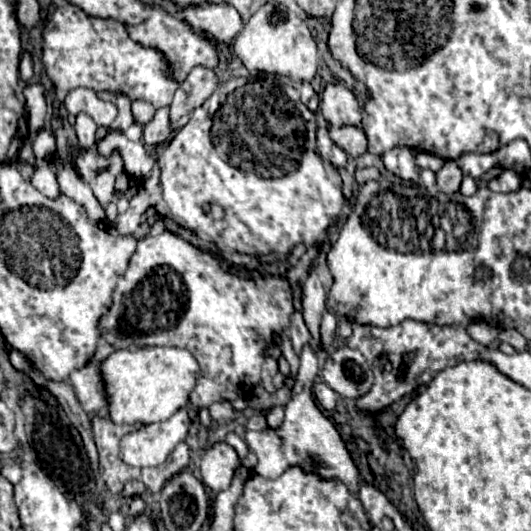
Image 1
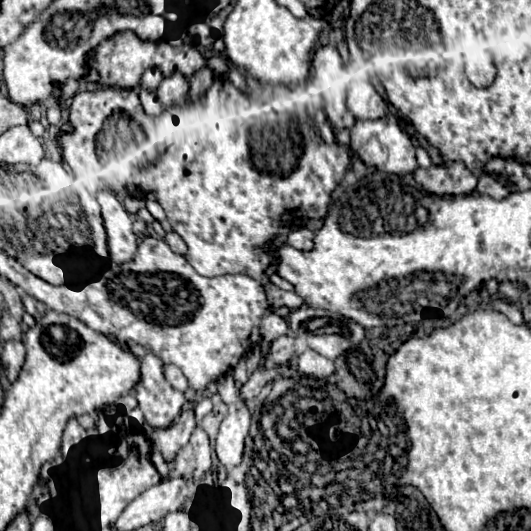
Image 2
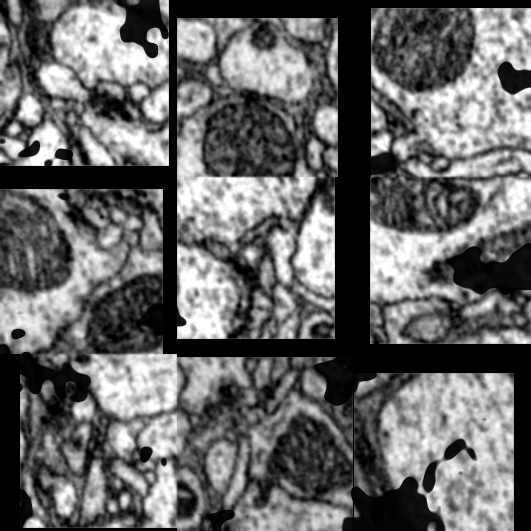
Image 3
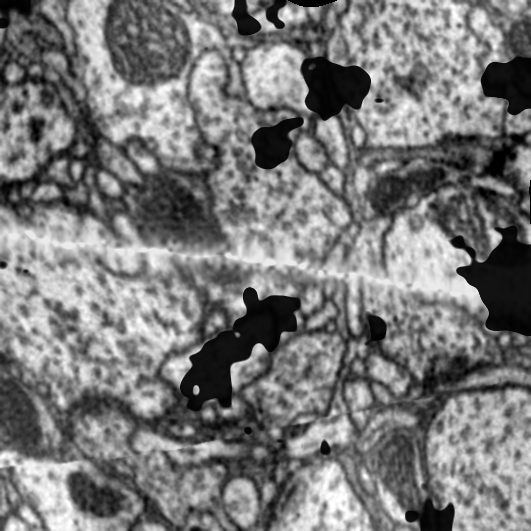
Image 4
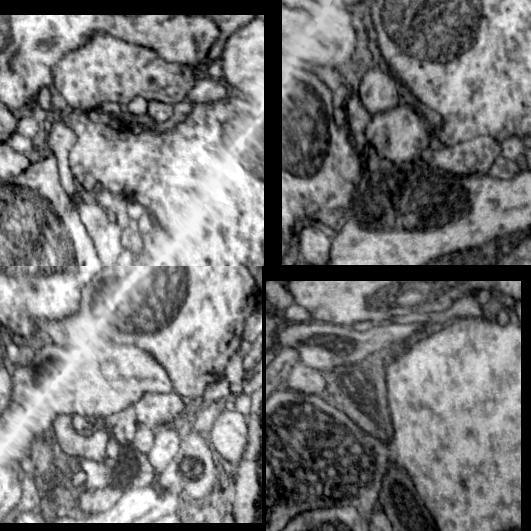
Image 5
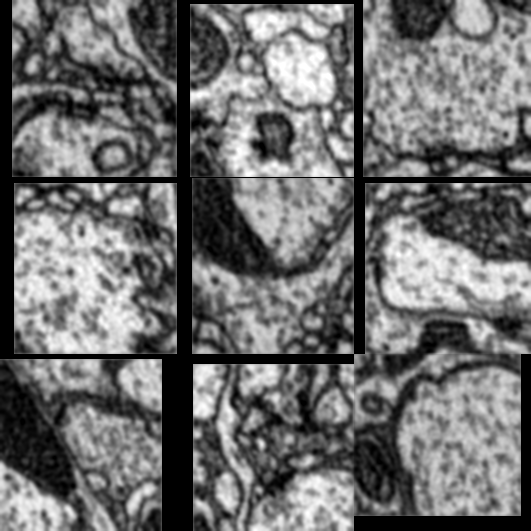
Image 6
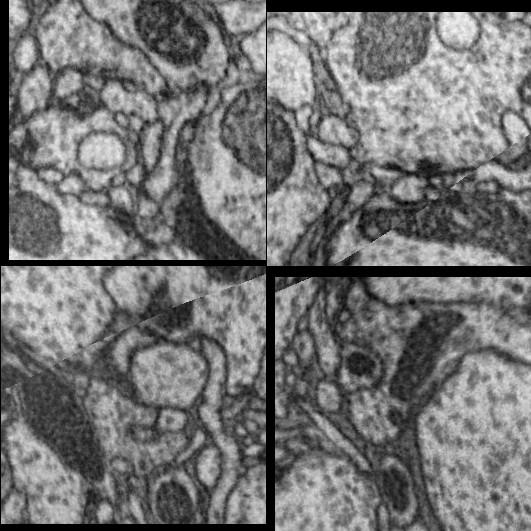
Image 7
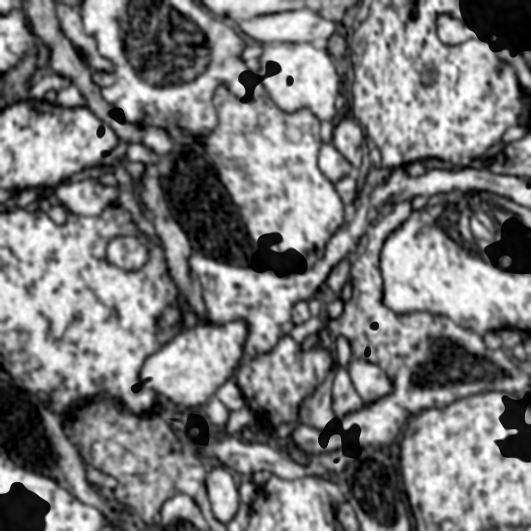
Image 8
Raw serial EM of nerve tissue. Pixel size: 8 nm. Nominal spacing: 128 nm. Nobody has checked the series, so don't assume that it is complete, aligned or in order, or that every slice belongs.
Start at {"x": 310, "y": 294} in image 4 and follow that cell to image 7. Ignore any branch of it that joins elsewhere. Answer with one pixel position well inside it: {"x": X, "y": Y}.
{"x": 307, "y": 351}

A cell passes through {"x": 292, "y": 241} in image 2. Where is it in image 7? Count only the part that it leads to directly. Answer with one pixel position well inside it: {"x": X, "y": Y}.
{"x": 328, "y": 349}

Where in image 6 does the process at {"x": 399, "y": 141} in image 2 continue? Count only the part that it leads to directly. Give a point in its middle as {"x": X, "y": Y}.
{"x": 346, "y": 152}

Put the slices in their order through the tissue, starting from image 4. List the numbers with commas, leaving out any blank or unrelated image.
4, 8, 6, 7, 1, 3, 5, 2

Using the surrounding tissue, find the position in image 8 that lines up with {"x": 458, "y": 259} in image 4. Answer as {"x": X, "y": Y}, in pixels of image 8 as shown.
{"x": 468, "y": 266}

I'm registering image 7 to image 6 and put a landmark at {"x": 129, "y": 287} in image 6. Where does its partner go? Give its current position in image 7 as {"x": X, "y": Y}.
{"x": 108, "y": 277}

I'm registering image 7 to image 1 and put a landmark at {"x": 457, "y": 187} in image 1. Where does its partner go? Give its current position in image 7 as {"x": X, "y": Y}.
{"x": 482, "y": 186}

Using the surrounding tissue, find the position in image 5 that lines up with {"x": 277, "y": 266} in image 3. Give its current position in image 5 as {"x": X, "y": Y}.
{"x": 286, "y": 289}

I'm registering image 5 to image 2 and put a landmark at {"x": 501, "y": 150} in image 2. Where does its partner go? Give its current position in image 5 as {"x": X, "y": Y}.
{"x": 520, "y": 132}

